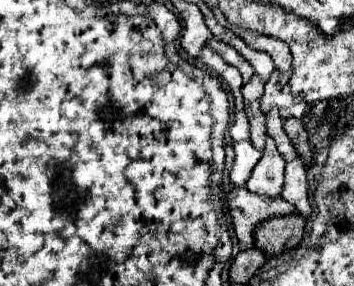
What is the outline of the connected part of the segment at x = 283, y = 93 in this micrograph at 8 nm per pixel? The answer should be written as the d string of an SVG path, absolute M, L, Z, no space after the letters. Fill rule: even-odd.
M274 72L274 76L266 82L266 92L262 98L262 110L270 112L272 108L278 108L284 118L292 116L294 112L294 96L290 94L288 86L278 88L278 72Z

